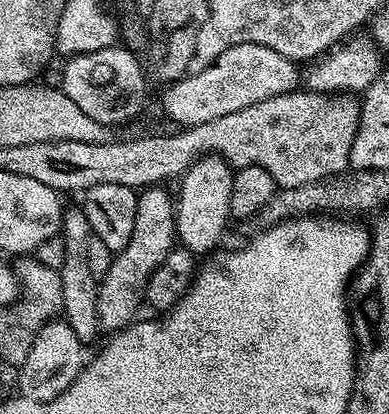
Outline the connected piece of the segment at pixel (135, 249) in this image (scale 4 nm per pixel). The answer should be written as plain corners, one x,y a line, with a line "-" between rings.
162,186
143,189
137,198
134,230
123,251
114,254
111,267
98,282
97,317
107,333
120,332
133,323
144,304
146,285
155,267
167,257
176,244
176,204

